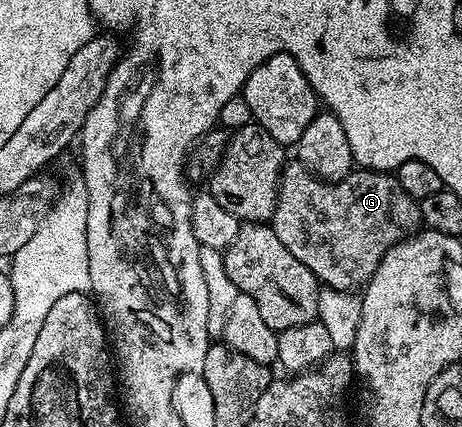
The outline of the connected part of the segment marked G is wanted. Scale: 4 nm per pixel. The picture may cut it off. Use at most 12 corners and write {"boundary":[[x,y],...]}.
{"boundary":[[288,160],[270,219],[326,288],[362,290],[420,228],[395,175]]}

